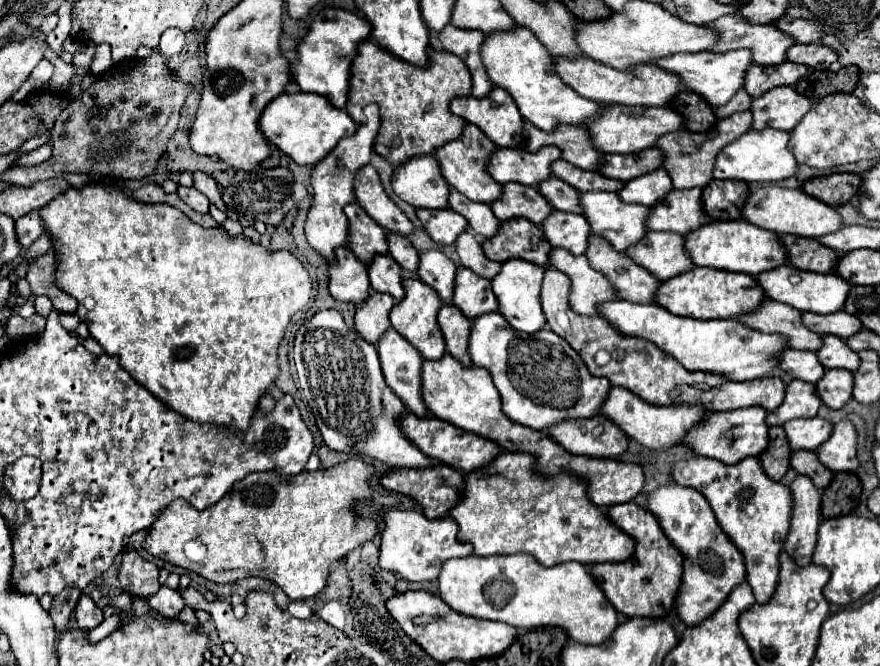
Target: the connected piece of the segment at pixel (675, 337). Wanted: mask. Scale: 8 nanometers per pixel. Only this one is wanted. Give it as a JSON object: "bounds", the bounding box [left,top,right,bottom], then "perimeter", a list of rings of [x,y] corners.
{"bounds":[597,300,785,380],"perimeter":[[[627,300],[603,302],[597,310],[619,334],[653,342],[689,372],[721,374],[727,380],[751,380],[771,372],[777,366],[779,352],[785,350],[783,338],[777,334],[751,330],[737,320],[695,320],[671,314],[657,304],[637,304]]]}

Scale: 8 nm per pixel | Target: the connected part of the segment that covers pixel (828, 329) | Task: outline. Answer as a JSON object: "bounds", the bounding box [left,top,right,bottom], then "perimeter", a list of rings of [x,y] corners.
{"bounds":[801,310,863,338],"perimeter":[[[843,310],[835,314],[825,314],[825,316],[823,314],[801,314],[801,322],[817,334],[833,334],[839,338],[849,338],[851,334],[855,334],[855,330],[863,328],[863,324],[855,316]]]}

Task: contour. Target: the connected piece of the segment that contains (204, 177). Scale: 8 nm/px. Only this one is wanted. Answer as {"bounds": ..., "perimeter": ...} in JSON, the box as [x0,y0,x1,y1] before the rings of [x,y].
{"bounds":[193,172,225,212],"perimeter":[[[195,172],[193,176],[195,176],[195,188],[197,188],[199,192],[203,192],[219,210],[225,212],[225,206],[223,206],[223,202],[221,202],[221,194],[219,194],[217,182],[215,182],[209,174],[205,174],[205,172]]]}

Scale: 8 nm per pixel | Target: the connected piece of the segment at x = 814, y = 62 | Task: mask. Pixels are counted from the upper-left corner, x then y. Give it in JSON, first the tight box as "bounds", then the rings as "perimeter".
{"bounds":[787,44,837,70],"perimeter":[[[793,44],[787,50],[787,60],[795,64],[805,64],[813,70],[829,70],[837,62],[837,54],[823,44]]]}

